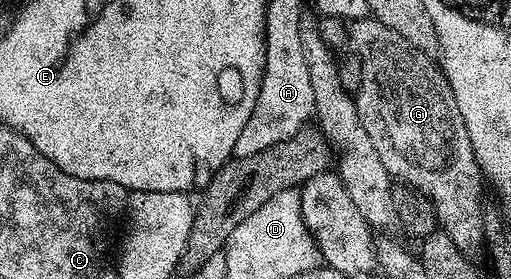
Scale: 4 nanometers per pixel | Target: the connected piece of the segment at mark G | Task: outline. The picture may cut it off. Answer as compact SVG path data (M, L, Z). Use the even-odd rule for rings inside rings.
M373 17L355 19L349 24L348 43L351 48L354 46L356 54L362 55L356 102L360 121L364 121L368 137L372 137L372 145L376 148L376 153L380 153L384 169L388 169L390 176L399 184L414 188L432 201L439 228L448 237L452 237L452 241L461 251L473 253L483 250L486 238L484 218L482 219L484 178L474 156L464 117L460 117L452 85L448 85L441 66L431 56L408 45L408 41L400 37L400 33L392 33L388 25Z

